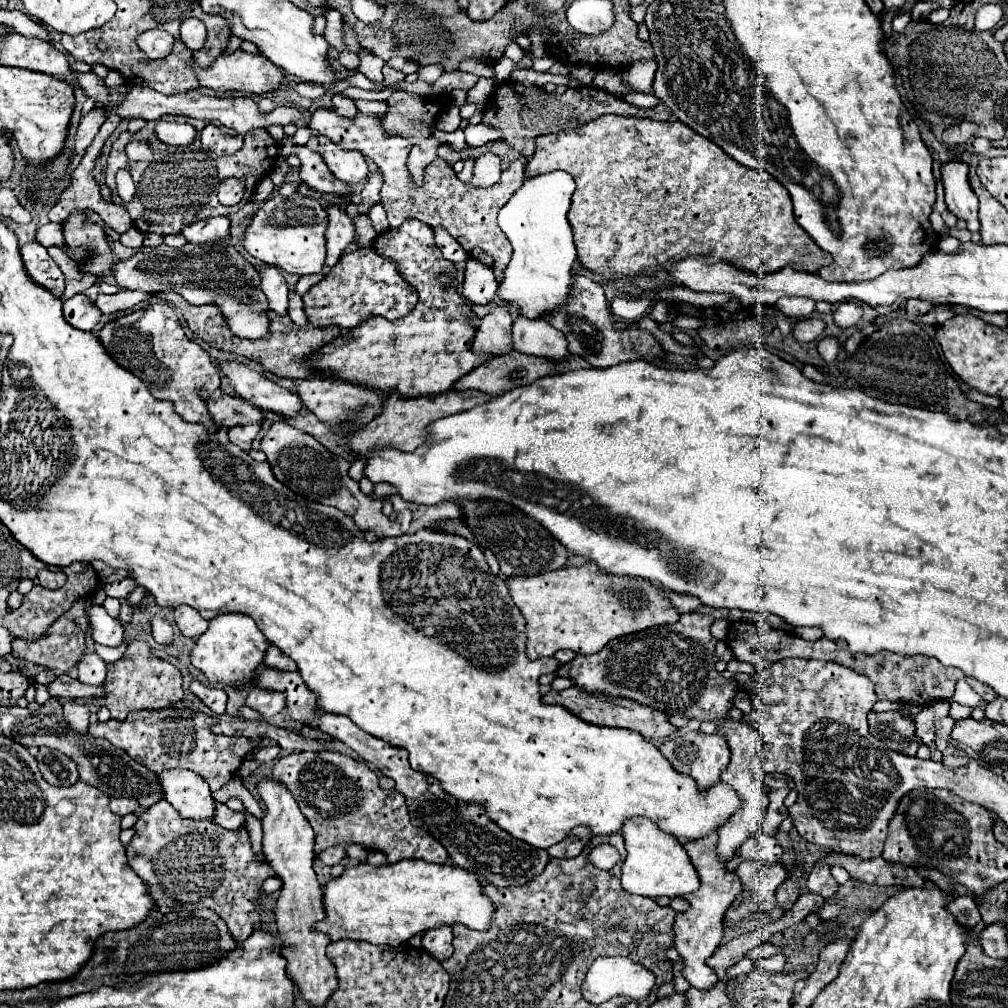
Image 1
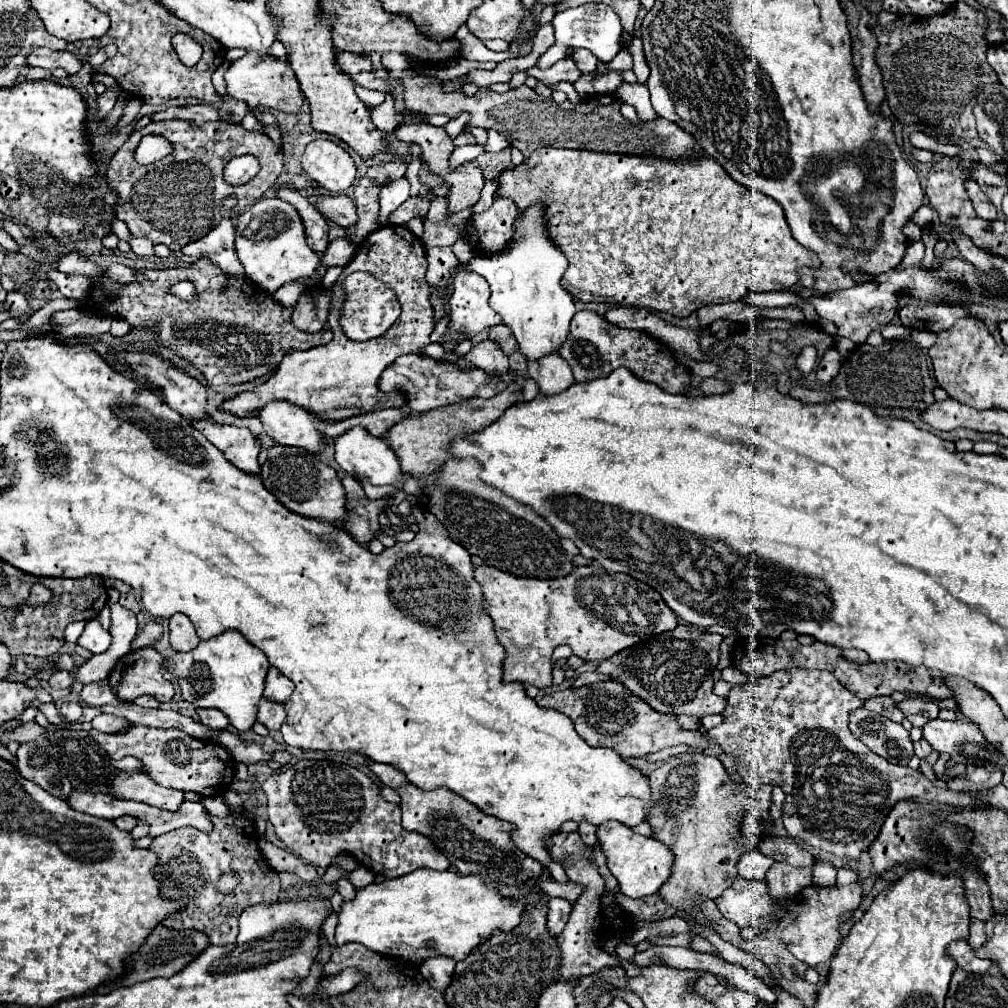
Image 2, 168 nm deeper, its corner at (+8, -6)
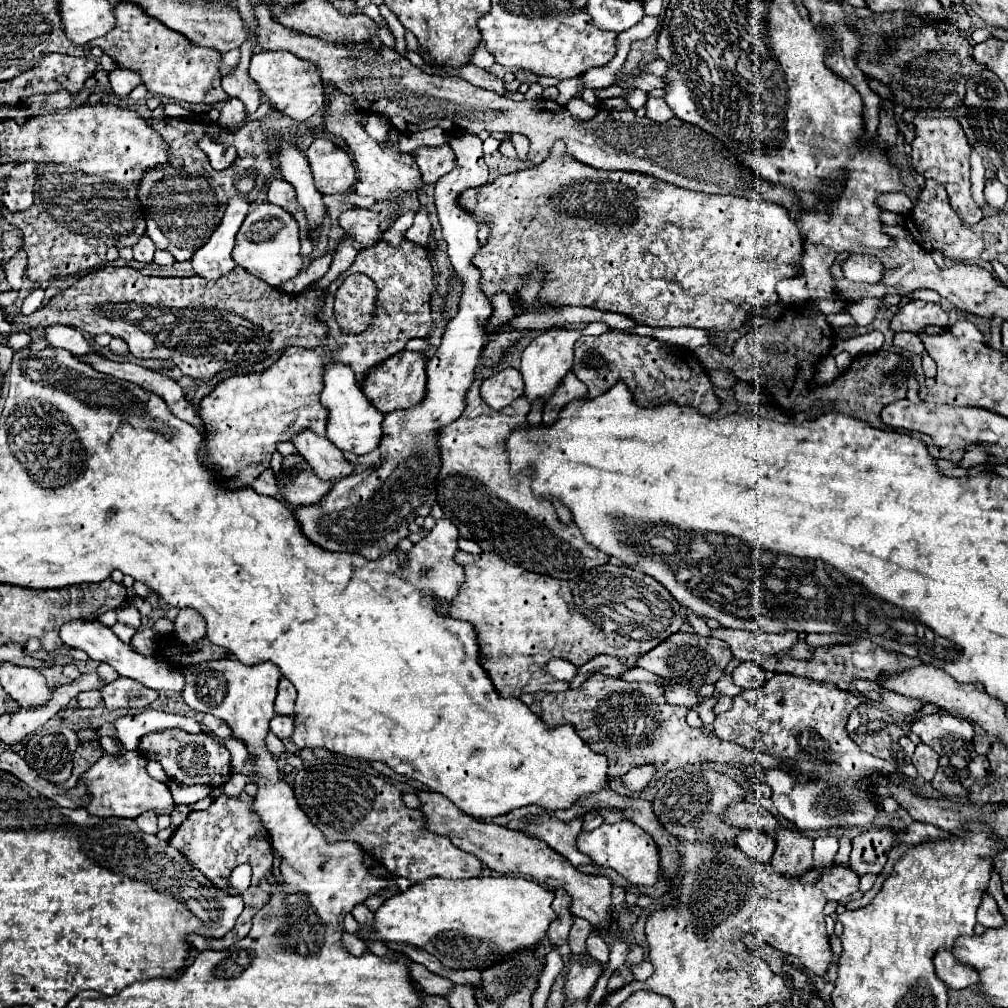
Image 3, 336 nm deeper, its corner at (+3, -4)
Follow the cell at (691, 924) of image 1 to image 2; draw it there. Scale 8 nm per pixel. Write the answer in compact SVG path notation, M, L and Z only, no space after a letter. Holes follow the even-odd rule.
M683 753L661 763L651 775L651 795L655 807L651 809L647 823L655 831L655 839L667 845L675 853L673 879L663 885L663 901L683 913L701 911L693 897L717 899L731 887L737 877L737 861L749 849L759 843L761 824L769 818L771 785L755 787L755 795L733 793L729 775L721 761L705 753ZM749 826L759 826L751 833Z

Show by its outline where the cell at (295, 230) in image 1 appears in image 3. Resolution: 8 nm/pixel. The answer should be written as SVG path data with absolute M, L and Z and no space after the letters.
M272 203L256 205L248 213L248 217L244 219L244 223L236 235L232 259L236 265L244 267L248 273L256 275L258 279L266 281L268 285L280 287L284 281L298 275L302 269L298 223L294 221L294 217L290 217L288 211L282 211L282 207L274 207Z

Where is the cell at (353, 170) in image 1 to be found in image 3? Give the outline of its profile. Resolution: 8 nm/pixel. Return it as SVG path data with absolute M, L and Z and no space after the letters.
M320 137L308 147L308 163L314 171L314 181L320 193L346 193L356 183L352 157L332 141Z

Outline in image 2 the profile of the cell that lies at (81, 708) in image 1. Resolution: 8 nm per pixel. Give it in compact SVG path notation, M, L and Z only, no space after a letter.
M69 699L69 701L65 701L65 703L59 707L59 713L61 713L61 717L63 717L65 721L75 723L75 721L79 721L79 717L81 717L81 705L79 705L77 699Z

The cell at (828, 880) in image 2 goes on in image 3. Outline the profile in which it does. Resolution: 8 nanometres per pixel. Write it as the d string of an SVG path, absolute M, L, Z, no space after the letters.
M816 837L814 839L814 865L830 865L834 863L834 855L838 851L836 837Z

